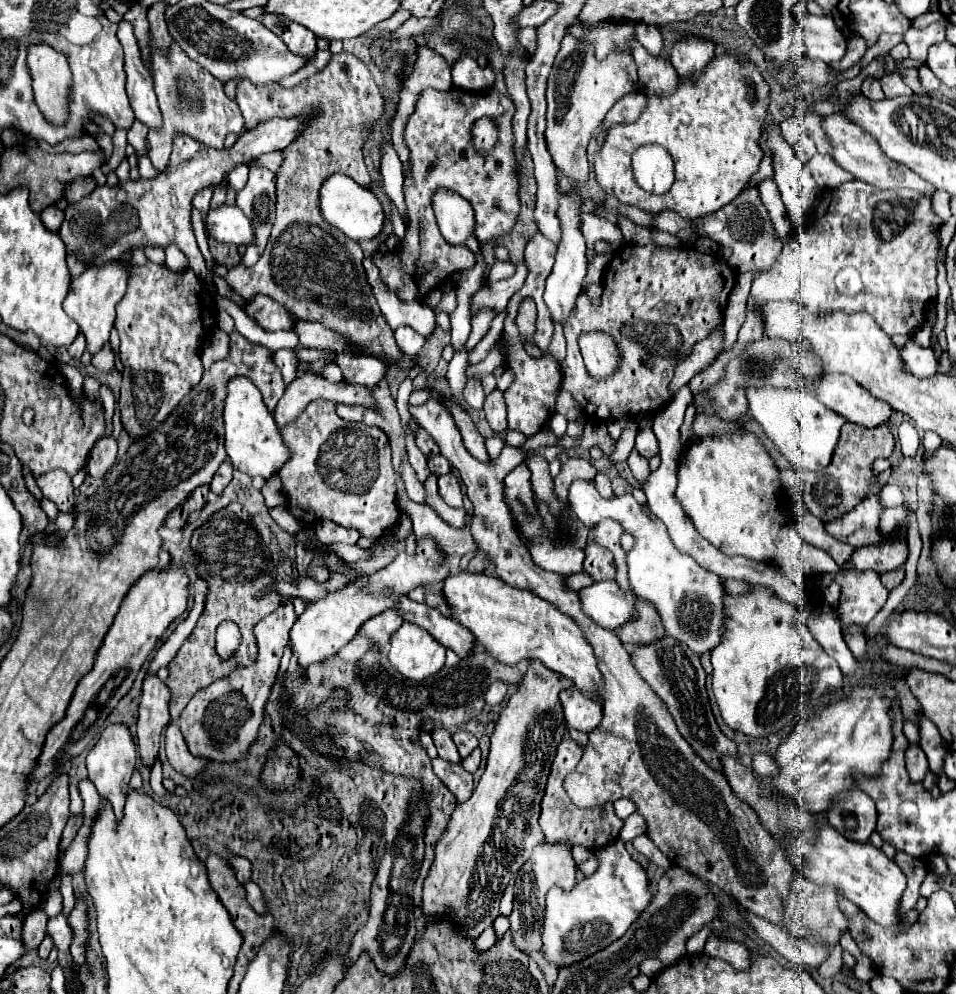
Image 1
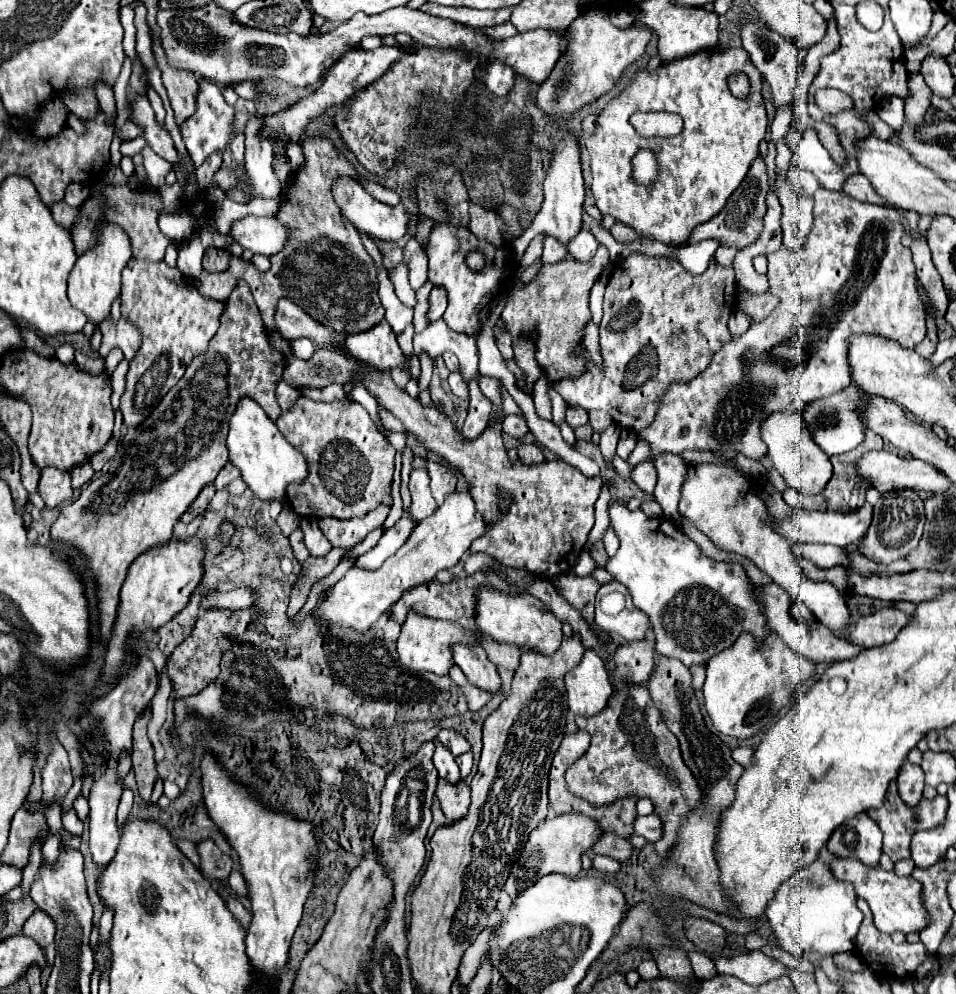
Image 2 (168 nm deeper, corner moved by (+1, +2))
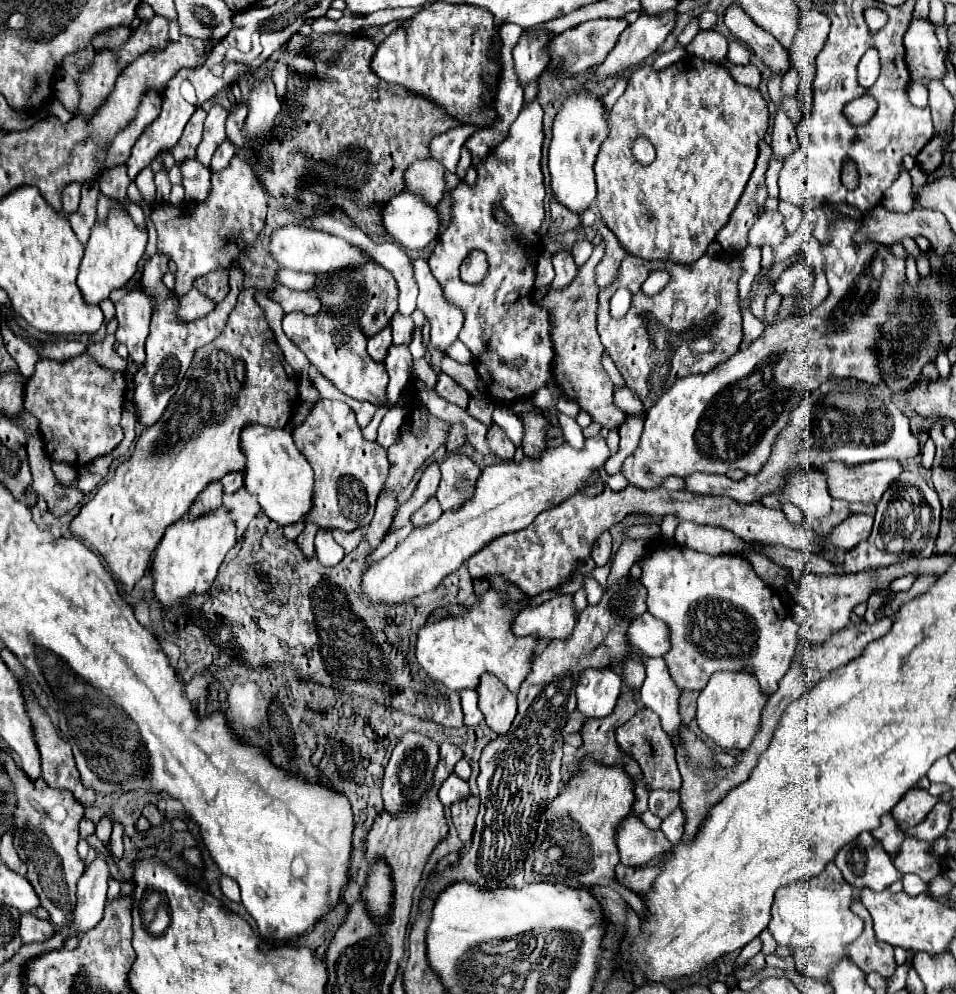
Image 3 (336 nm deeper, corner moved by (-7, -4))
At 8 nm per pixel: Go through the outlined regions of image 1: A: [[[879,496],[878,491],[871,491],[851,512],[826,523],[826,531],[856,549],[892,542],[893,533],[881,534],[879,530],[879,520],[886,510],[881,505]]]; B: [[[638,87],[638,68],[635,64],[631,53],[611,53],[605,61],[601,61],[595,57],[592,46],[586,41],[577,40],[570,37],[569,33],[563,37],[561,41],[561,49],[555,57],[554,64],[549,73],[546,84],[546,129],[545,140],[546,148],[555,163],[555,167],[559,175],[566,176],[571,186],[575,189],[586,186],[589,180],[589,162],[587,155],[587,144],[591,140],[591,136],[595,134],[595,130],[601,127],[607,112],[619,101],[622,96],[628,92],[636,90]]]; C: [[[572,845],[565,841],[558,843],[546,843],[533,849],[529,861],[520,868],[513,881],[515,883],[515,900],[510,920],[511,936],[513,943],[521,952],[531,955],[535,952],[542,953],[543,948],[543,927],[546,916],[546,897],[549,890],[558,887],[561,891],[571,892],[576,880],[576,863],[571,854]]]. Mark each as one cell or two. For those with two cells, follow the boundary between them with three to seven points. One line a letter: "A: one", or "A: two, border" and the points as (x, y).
A: one
B: one
C: one

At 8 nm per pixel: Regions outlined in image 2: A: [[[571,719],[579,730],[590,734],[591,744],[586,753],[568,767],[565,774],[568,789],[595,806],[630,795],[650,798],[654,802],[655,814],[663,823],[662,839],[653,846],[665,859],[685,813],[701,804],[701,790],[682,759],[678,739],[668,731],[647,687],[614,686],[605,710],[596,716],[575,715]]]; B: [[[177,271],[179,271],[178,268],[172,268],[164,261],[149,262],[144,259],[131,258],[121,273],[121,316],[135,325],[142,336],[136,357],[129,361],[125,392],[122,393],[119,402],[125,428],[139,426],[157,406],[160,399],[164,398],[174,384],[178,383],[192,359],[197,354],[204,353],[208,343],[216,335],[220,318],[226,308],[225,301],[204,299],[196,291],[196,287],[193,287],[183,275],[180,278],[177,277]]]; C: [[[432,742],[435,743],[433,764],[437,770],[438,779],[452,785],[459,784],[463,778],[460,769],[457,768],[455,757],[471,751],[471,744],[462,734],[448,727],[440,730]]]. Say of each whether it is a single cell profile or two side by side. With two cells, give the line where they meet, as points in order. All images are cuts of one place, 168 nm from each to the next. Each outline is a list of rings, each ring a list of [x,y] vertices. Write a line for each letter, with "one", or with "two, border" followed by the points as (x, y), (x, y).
A: one
B: one
C: two, border (435, 740), (445, 748), (454, 757)

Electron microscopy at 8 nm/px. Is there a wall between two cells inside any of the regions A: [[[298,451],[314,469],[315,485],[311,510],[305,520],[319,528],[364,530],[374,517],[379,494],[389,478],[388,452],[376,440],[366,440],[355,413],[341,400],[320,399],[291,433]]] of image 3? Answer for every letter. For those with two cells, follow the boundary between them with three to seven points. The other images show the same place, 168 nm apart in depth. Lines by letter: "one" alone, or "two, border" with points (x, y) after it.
A: one

